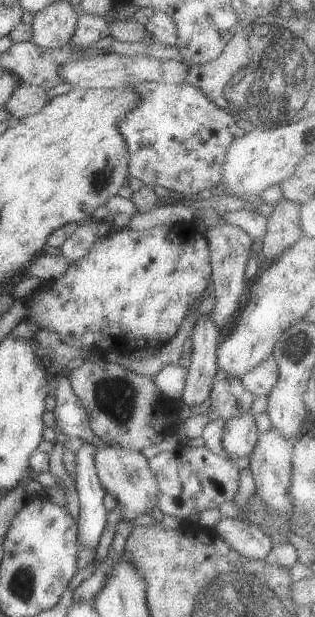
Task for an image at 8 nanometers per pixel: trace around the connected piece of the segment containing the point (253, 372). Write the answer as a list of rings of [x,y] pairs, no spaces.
[[[271,355],[257,364],[255,368],[247,370],[243,374],[242,384],[245,386],[245,390],[251,392],[254,397],[265,398],[273,390],[273,386],[277,384],[278,378],[278,364],[276,358]]]

